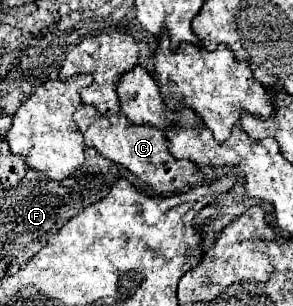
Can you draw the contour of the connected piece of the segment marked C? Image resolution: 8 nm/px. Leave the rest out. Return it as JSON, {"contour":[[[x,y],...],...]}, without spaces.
{"contour":[[[81,104],[81,108],[73,114],[73,120],[75,120],[75,124],[79,126],[79,130],[81,130],[81,134],[85,136],[85,142],[89,144],[89,146],[93,146],[101,156],[105,156],[105,158],[109,158],[109,160],[113,160],[113,162],[117,162],[117,164],[121,164],[121,166],[125,166],[129,172],[133,172],[141,182],[145,182],[153,192],[157,192],[157,194],[165,194],[165,192],[179,192],[179,190],[183,190],[183,184],[191,184],[191,182],[197,182],[197,180],[193,180],[193,176],[195,174],[199,174],[199,172],[195,172],[195,170],[199,170],[195,164],[191,164],[189,160],[175,160],[169,152],[167,152],[167,140],[165,140],[165,134],[161,132],[161,130],[157,130],[157,128],[147,128],[147,126],[135,126],[135,124],[131,124],[131,122],[127,122],[127,118],[119,112],[119,114],[113,114],[113,116],[101,116],[93,106],[87,106],[87,104]]]}

